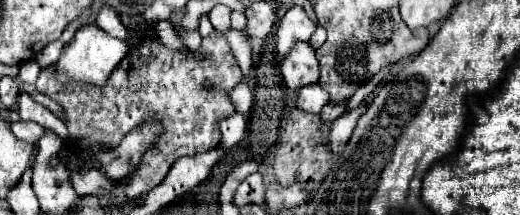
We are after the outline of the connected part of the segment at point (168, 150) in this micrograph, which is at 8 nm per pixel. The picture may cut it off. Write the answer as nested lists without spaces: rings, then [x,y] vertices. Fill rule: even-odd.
[[[216,32],[204,37],[198,52],[206,54],[206,58],[196,58],[192,52],[180,54],[168,50],[156,36],[150,36],[142,40],[138,56],[126,56],[102,88],[62,86],[54,74],[54,66],[50,66],[40,72],[36,90],[50,96],[66,110],[66,126],[72,138],[70,144],[76,148],[78,144],[80,148],[90,144],[118,146],[128,130],[134,130],[150,116],[158,116],[164,134],[158,144],[144,154],[140,166],[134,168],[126,184],[128,198],[138,198],[158,186],[180,156],[196,156],[216,148],[220,142],[218,120],[234,114],[228,94],[238,82],[242,82],[242,70],[238,68],[230,44]],[[204,80],[212,80],[214,90],[206,90]]]

